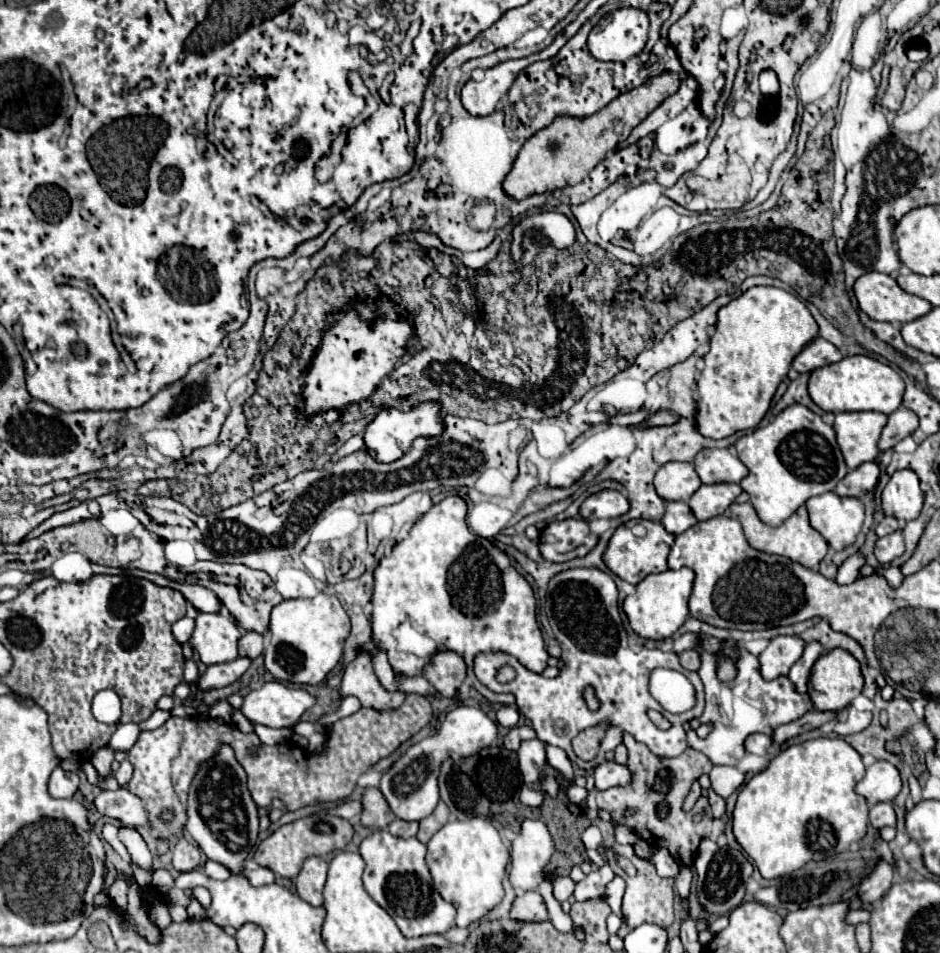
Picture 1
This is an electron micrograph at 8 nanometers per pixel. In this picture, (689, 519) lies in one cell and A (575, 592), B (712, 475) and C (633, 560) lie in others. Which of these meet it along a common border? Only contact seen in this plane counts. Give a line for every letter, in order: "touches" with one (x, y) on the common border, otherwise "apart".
A: apart
B: apart
C: touches (666, 529)

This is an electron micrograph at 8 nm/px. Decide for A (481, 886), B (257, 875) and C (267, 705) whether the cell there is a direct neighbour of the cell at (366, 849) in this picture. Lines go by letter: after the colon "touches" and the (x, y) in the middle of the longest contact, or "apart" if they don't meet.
A: touches (436, 888)
B: apart
C: apart

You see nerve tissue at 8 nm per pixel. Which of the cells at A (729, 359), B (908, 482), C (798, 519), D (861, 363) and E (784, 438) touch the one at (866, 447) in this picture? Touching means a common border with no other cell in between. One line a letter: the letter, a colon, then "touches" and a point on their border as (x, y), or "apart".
A: apart
B: apart
C: apart
D: touches (862, 410)
E: touches (839, 449)

